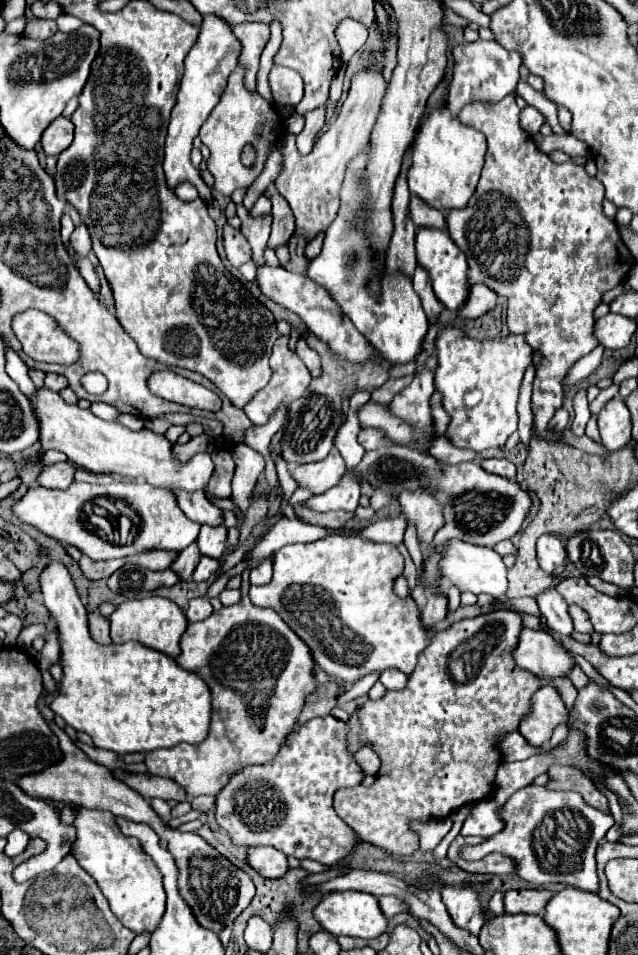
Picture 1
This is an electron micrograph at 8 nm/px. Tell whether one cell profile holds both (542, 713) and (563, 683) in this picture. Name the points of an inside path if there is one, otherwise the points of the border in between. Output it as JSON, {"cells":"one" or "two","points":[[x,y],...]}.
{"cells":"two","points":[[546,682],[548,685],[558,689],[565,705],[571,709]]}

